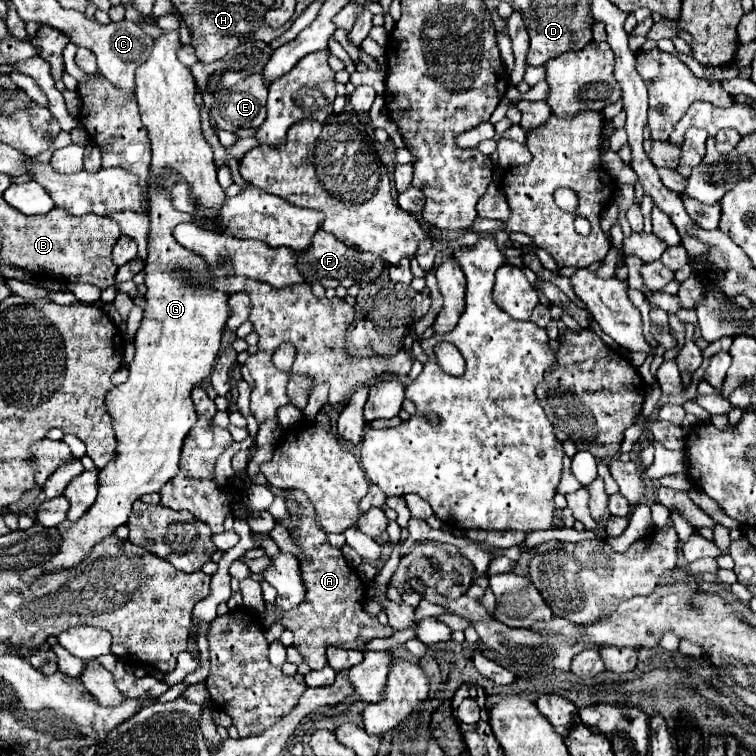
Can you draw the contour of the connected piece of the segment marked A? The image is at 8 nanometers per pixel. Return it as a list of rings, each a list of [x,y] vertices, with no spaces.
[[[288,490],[286,498],[292,498],[300,504],[300,518],[292,520],[294,524],[292,538],[302,548],[300,568],[308,592],[306,592],[306,600],[298,608],[288,612],[274,610],[272,604],[266,604],[266,612],[262,614],[262,624],[268,628],[272,622],[282,622],[284,628],[294,632],[294,646],[308,662],[308,666],[312,670],[320,670],[328,664],[326,660],[328,646],[366,652],[366,644],[372,638],[392,636],[392,630],[388,626],[382,626],[378,618],[370,618],[366,614],[364,610],[366,586],[358,578],[358,574],[354,574],[354,570],[346,564],[342,550],[328,544],[326,540],[328,534],[320,528],[316,520],[316,510],[312,508],[312,502],[306,498],[306,494],[300,490]]]

